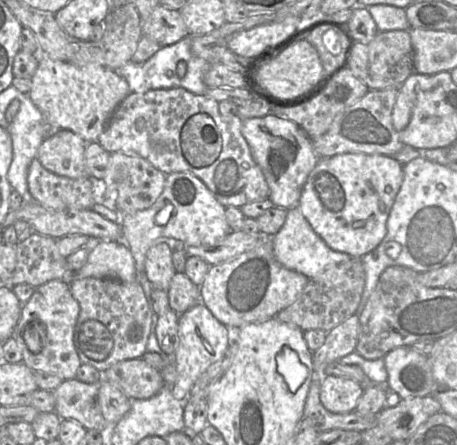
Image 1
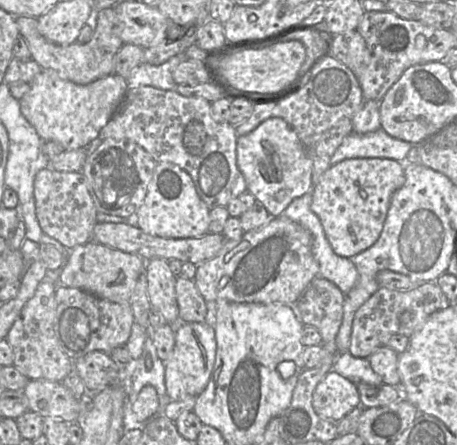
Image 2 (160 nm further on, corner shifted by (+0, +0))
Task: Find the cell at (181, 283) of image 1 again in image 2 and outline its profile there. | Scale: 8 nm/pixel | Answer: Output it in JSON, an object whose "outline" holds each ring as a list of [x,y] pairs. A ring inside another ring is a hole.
{"outline":[[[177,276],[175,284],[179,319],[184,323],[205,322],[206,301],[200,295],[194,280]]]}

